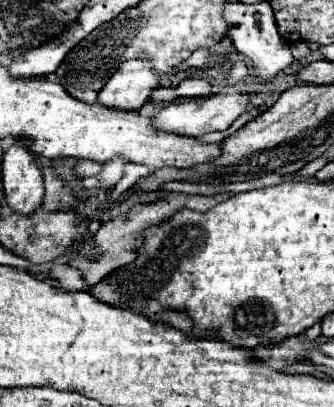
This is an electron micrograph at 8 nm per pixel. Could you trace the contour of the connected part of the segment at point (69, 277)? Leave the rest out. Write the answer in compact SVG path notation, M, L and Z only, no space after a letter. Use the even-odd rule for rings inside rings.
M54 264L48 272L50 278L58 280L58 288L62 290L68 290L68 292L76 292L76 290L88 290L90 284L86 284L82 278L80 278L80 272L66 266L66 264Z

